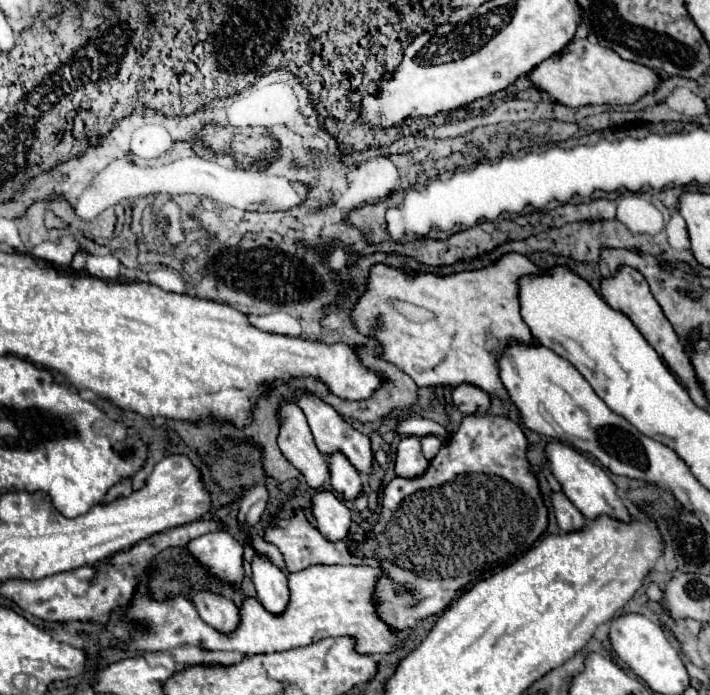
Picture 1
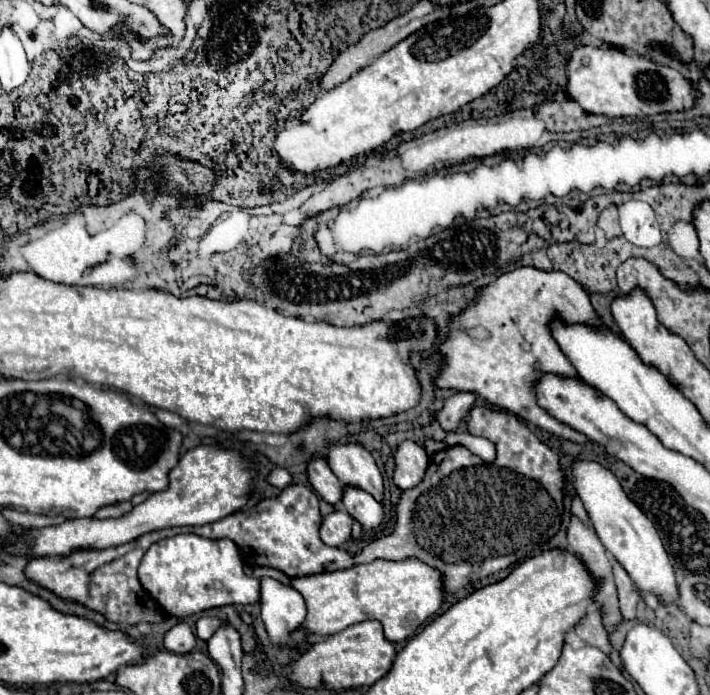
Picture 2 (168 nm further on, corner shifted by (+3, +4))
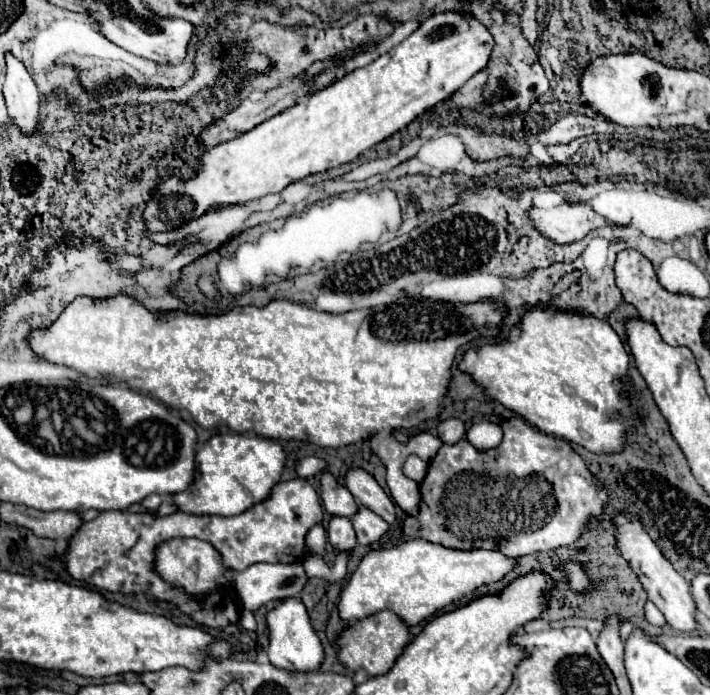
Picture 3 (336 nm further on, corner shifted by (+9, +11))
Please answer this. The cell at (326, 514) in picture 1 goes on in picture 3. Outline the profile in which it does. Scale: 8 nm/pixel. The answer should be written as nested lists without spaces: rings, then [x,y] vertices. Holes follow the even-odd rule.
[[[332,517],[328,525],[328,541],[334,547],[334,553],[352,553],[356,543],[356,533],[350,519],[344,517]]]

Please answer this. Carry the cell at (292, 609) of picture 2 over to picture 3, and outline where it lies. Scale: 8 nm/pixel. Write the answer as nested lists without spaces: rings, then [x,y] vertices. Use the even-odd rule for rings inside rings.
[[[284,599],[278,607],[268,613],[268,627],[270,627],[270,645],[268,645],[268,659],[274,667],[290,671],[290,673],[314,673],[324,663],[324,647],[320,637],[316,635],[306,607],[296,599]]]

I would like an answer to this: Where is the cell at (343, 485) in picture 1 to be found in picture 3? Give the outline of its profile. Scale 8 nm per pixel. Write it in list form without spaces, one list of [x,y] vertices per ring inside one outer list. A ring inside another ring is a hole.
[[[362,505],[356,513],[356,517],[352,519],[352,525],[356,531],[358,543],[364,547],[378,543],[382,539],[382,535],[388,531],[388,523],[382,517],[376,517],[376,513],[372,513],[370,509],[364,509]]]

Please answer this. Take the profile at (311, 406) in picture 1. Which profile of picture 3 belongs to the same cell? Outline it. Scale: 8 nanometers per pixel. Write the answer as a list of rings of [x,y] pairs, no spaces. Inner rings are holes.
[[[350,469],[346,475],[346,487],[362,507],[380,515],[386,523],[396,521],[396,507],[392,499],[384,493],[384,489],[370,473],[362,469]]]

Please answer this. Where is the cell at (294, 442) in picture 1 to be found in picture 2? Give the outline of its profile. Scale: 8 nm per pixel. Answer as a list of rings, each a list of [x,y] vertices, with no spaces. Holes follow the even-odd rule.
[[[314,458],[312,464],[308,464],[308,482],[312,484],[314,492],[320,494],[326,502],[336,504],[342,498],[342,484],[330,470],[324,458]]]

